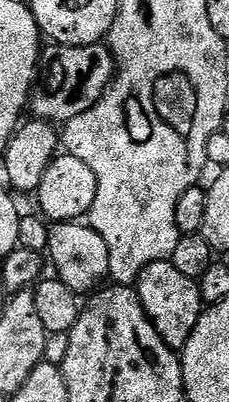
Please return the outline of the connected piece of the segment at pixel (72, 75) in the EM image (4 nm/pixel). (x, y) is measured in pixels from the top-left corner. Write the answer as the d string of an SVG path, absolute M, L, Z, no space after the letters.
M105 43L72 46L59 44L50 57L43 59L28 105L35 120L47 120L55 126L65 126L76 114L84 114L110 91L116 75L114 56Z

